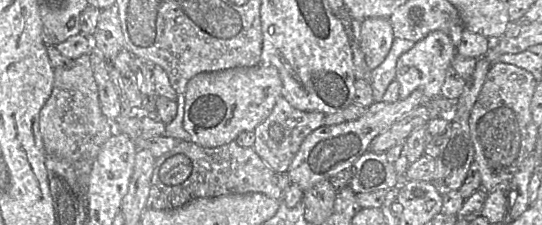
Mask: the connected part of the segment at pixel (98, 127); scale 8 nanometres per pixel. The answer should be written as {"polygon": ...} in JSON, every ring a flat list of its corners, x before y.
{"polygon":[[90,54,75,59,72,66,54,68,53,89,40,110,39,129,47,154,72,163,86,195,96,157,106,141,117,134,115,122,102,113]]}

